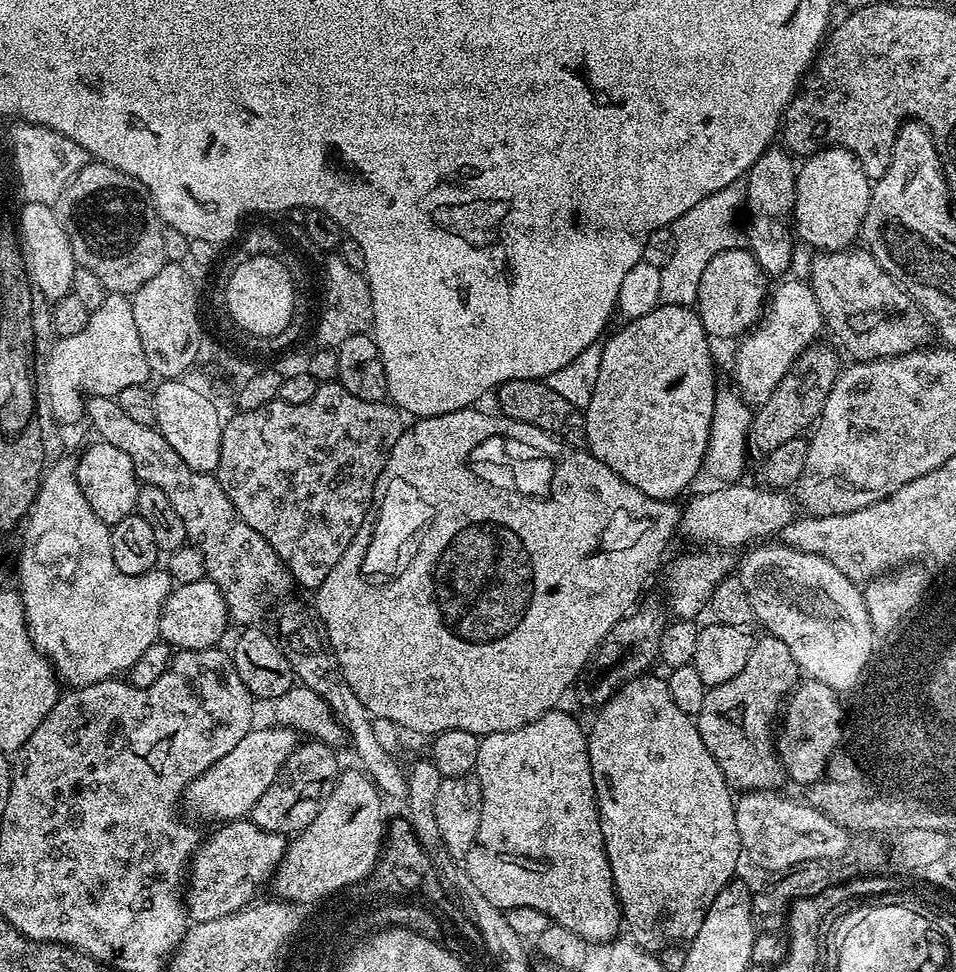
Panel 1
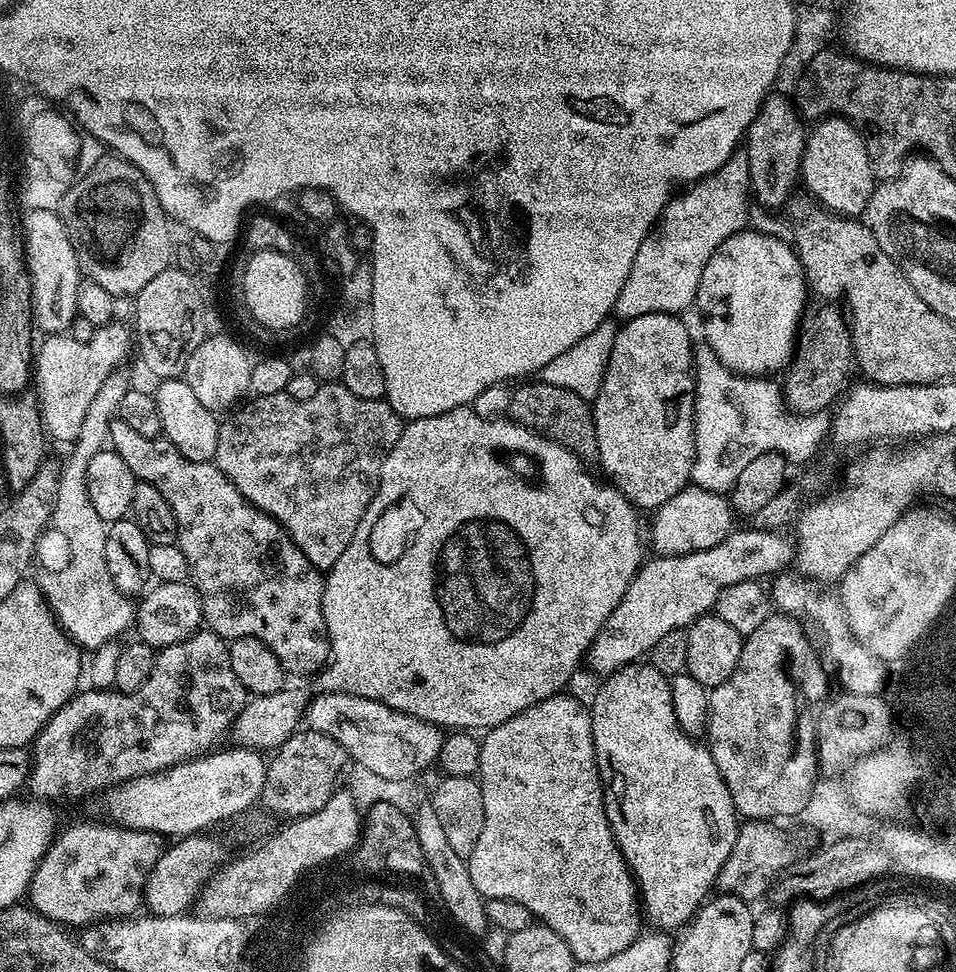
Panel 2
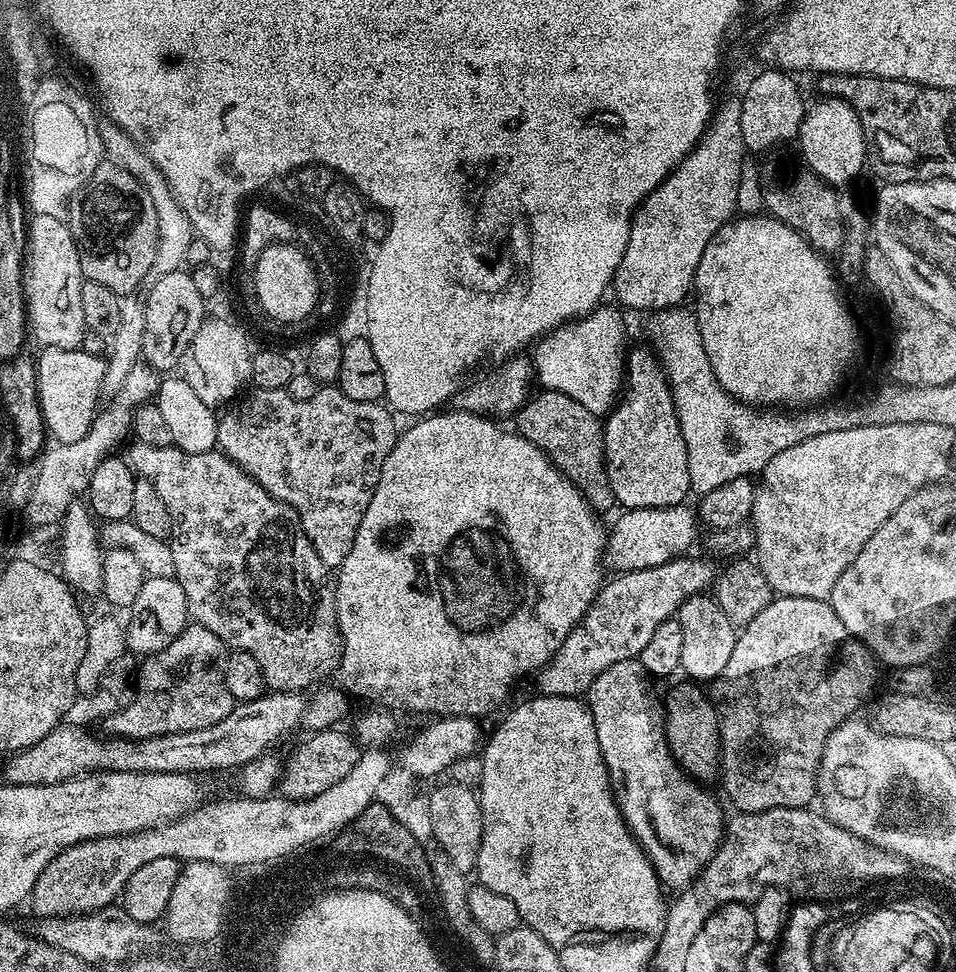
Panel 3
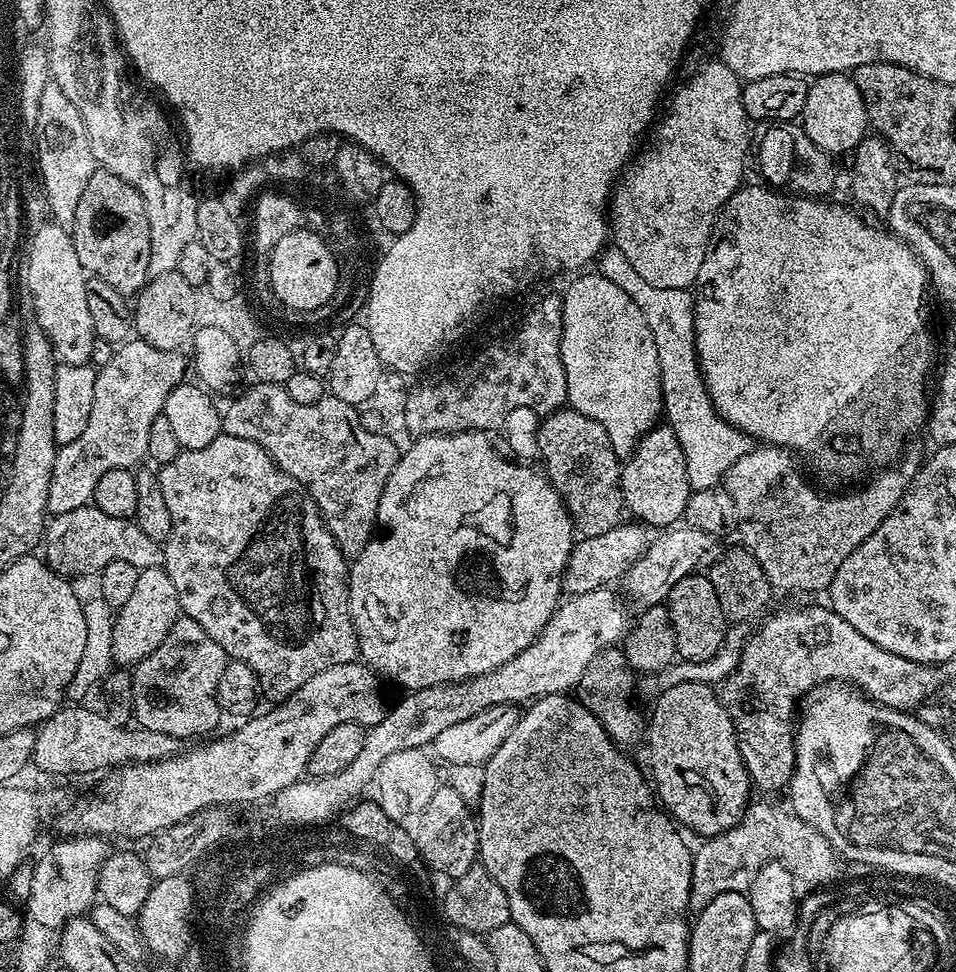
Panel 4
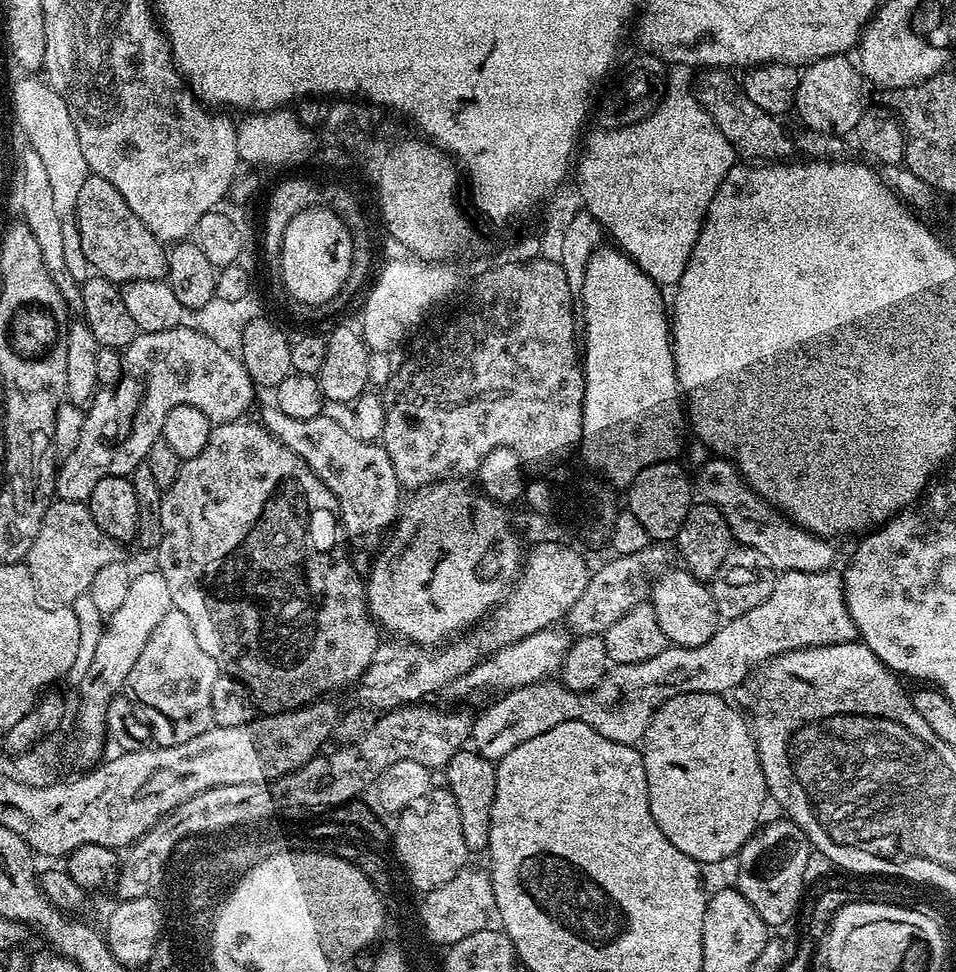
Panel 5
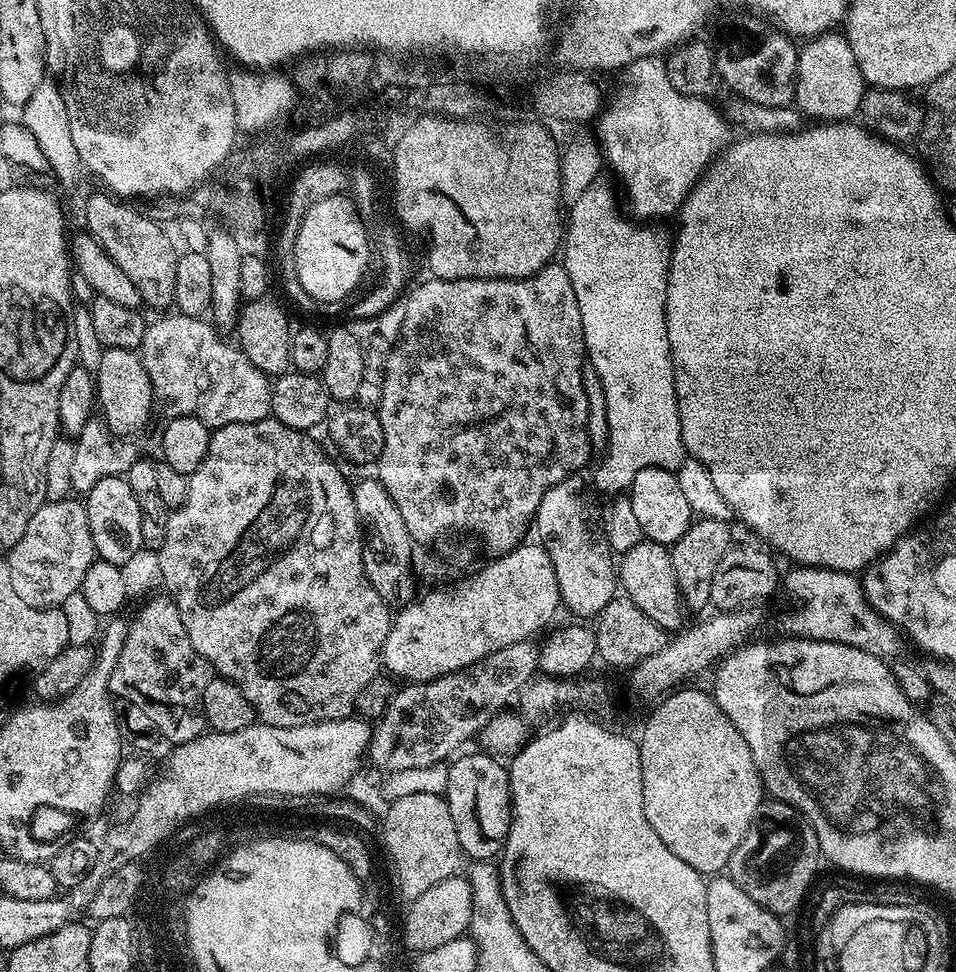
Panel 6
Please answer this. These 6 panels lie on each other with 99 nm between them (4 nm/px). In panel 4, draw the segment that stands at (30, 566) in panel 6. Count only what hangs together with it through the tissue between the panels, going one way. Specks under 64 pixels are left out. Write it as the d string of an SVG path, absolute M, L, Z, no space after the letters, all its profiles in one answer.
M87 506L70 513L58 513L47 521L46 531L42 537L43 559L49 568L53 568L59 576L88 576L99 574L110 562L130 562L135 568L159 568L162 564L162 545L154 542L143 530L138 530L135 519L114 518L110 514L102 514L95 506Z

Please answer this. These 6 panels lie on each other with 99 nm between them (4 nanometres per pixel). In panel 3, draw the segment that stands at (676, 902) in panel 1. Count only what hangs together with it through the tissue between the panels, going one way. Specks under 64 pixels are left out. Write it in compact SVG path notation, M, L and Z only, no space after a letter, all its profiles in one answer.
M639 659L614 662L610 670L602 670L602 674L594 678L586 693L586 703L594 718L594 730L598 730L598 746L608 767L612 794L620 806L626 826L640 843L665 889L683 890L694 883L696 876L718 850L724 837L726 815L719 802L710 793L703 792L700 789L703 787L689 778L672 757L668 738L664 734L664 705L661 697L652 693L651 683L653 681Z

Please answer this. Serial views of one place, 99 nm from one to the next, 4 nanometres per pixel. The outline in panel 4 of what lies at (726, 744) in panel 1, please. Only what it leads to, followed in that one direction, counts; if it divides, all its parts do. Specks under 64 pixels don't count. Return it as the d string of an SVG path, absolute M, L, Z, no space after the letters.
M831 607L824 608L784 608L781 612L776 612L740 649L740 661L734 671L723 680L722 687L719 689L718 695L720 701L724 704L724 709L730 714L730 718L736 727L736 737L738 738L738 750L742 754L742 762L748 771L748 778L752 781L757 789L761 788L764 792L776 792L779 788L787 789L792 783L792 776L798 762L798 752L796 749L796 726L798 723L798 708L796 712L796 700L803 701L809 694L815 693L821 686L828 686L835 682L840 686L851 686L853 689L859 690L869 700L873 700L875 704L881 704L887 708L893 708L899 712L912 712L919 709L925 703L926 698L932 692L932 683L937 683L938 676L932 672L933 669L928 666L917 666L910 658L902 658L898 654L890 654L890 650L882 650L882 646L878 646L878 642L870 642L870 638L866 638L866 634L858 634L858 630L854 630L854 626L850 626L850 622L846 622L846 618L842 618L833 612Z

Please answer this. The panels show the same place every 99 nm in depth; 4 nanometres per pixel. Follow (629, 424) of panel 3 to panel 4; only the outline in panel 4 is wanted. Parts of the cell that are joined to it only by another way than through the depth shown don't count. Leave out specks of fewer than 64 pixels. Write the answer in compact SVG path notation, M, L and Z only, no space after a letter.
M657 426L649 430L637 444L632 455L623 461L620 469L620 485L624 506L641 525L665 530L684 520L687 500L692 497L692 487L686 472L686 458L676 441L674 430Z

